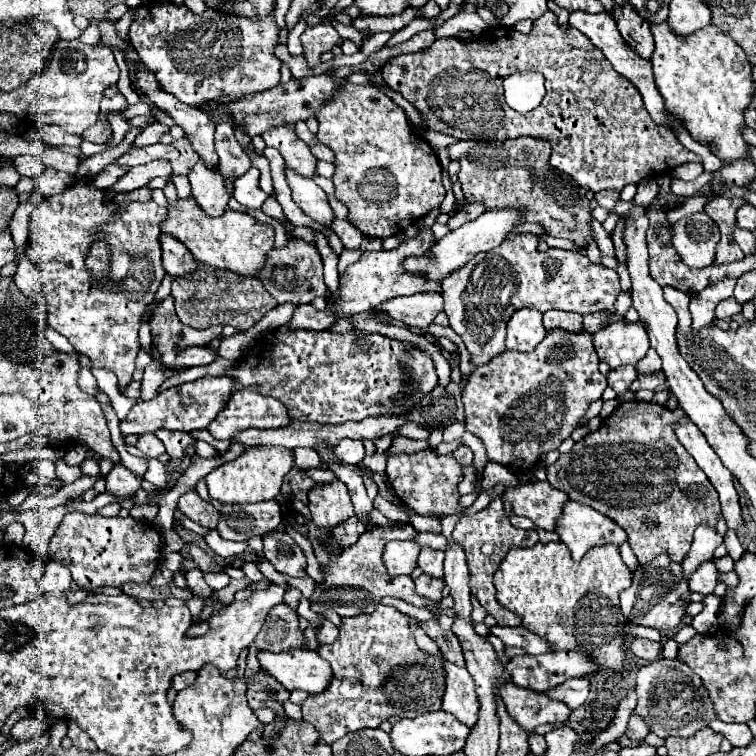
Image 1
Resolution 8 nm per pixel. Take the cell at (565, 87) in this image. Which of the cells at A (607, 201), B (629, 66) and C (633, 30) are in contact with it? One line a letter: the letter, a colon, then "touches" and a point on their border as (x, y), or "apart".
A: touches (608, 189)
B: touches (620, 74)
C: apart

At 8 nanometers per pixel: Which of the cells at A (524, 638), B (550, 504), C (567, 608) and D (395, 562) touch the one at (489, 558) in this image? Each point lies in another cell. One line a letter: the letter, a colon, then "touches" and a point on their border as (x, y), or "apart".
A: touches (508, 625)
B: touches (504, 505)
C: touches (494, 584)
D: apart

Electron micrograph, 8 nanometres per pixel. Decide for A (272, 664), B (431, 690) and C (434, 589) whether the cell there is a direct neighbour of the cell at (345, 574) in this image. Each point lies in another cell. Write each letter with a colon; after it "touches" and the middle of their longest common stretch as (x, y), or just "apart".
A: apart
B: touches (363, 613)
C: touches (419, 594)

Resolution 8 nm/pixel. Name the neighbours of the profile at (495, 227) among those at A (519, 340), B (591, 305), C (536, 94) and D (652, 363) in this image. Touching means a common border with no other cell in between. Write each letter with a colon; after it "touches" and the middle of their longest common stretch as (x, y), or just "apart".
A: apart
B: touches (472, 258)
C: apart
D: apart

